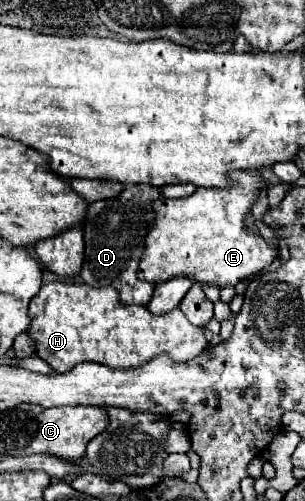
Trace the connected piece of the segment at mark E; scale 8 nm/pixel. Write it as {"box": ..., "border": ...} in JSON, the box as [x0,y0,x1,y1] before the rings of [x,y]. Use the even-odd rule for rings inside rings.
{"box":[137,170,277,288],"border":[[[231,170],[229,184],[225,188],[197,188],[193,196],[177,200],[159,198],[153,204],[155,220],[151,222],[151,230],[145,236],[145,250],[137,274],[151,284],[167,282],[177,276],[187,276],[197,284],[213,284],[217,288],[225,288],[235,286],[243,278],[267,268],[275,260],[277,250],[273,250],[263,238],[253,236],[245,230],[245,216],[251,212],[251,206],[257,200],[261,186],[265,186],[265,180],[261,178],[259,172]]]}

